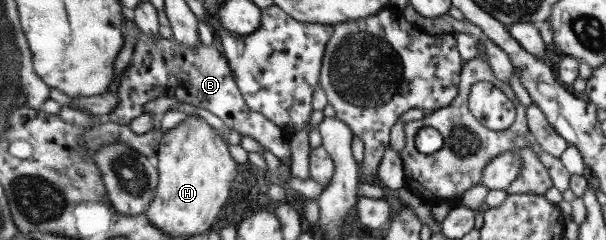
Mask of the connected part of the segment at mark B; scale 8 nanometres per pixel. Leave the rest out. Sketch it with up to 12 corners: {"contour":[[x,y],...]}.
{"contour":[[137,29],[111,122],[159,97],[207,109],[292,164],[291,137],[251,110],[223,52]]}

